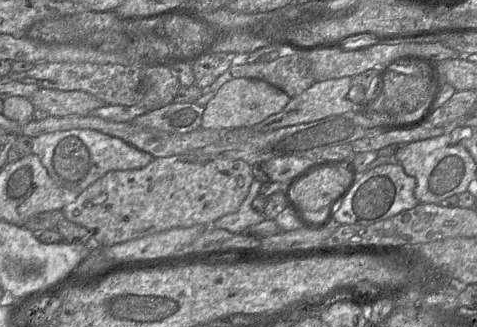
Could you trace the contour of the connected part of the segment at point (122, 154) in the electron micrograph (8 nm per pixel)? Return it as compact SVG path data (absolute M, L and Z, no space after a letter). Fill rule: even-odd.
M72 129L40 135L33 138L32 153L39 157L56 185L76 193L83 192L111 170L142 168L154 158L119 137L92 129Z

